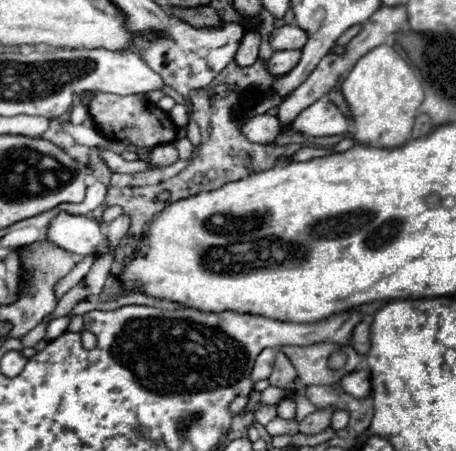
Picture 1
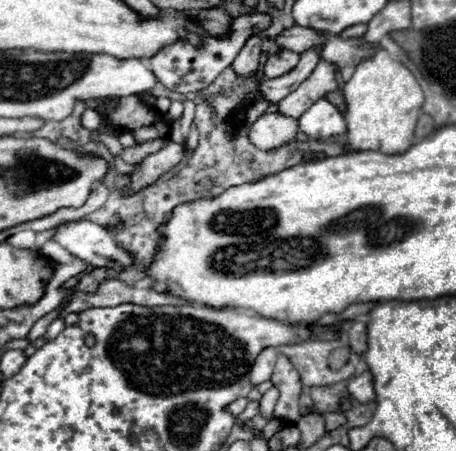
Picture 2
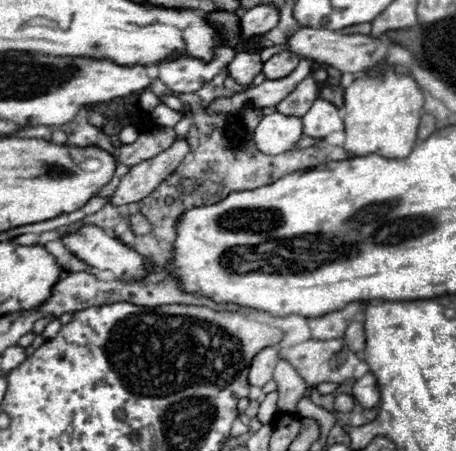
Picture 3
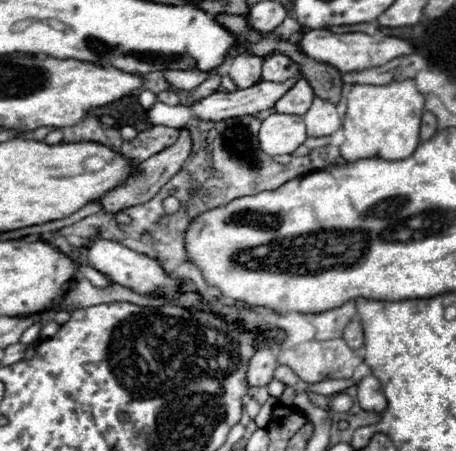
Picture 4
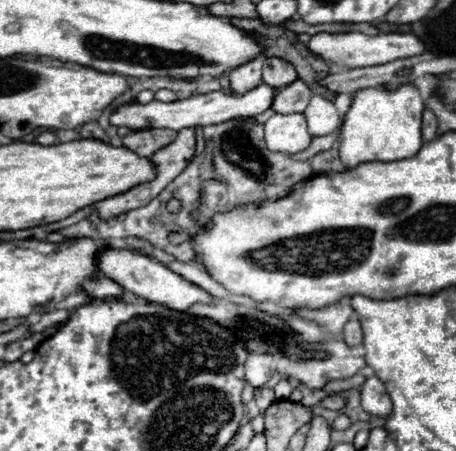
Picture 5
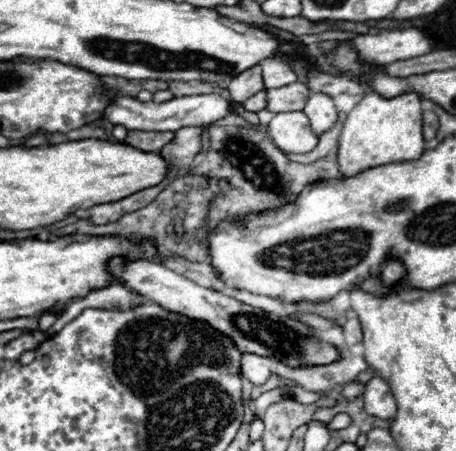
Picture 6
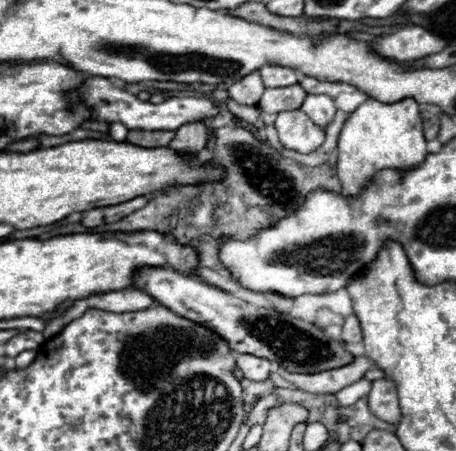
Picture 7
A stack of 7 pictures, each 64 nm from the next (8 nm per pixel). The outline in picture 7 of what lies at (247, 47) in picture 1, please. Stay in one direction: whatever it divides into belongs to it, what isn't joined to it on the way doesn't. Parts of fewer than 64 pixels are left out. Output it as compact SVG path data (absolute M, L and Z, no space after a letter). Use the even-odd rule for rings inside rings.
M252 72L252 74L244 76L242 80L234 82L228 88L230 98L236 100L238 104L246 104L246 106L256 106L260 96L262 96L262 92L264 92L264 84L262 84L258 72Z

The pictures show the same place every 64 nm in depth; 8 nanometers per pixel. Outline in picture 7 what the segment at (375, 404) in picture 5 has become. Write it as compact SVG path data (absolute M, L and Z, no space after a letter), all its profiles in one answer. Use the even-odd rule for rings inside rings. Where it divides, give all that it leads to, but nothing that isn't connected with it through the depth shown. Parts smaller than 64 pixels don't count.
M382 378L382 380L374 380L372 390L368 394L368 404L374 416L378 416L380 420L398 426L402 420L402 412L400 412L400 404L398 404L398 390L396 384L390 378Z

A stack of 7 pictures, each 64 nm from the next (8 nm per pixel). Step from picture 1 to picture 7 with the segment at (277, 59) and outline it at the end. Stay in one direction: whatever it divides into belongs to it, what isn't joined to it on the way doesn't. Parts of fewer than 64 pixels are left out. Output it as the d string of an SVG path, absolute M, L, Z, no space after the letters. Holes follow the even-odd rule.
M272 64L262 66L260 74L264 80L264 86L292 86L292 84L298 84L300 80L298 72L284 66L272 66Z

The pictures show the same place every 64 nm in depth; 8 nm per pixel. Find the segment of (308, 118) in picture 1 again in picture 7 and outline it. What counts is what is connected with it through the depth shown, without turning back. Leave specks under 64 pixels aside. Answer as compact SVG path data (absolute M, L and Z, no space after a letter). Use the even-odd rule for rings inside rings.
M320 94L320 96L306 96L306 100L302 104L302 110L314 120L314 124L324 128L334 118L336 106L334 106L334 100L330 96Z

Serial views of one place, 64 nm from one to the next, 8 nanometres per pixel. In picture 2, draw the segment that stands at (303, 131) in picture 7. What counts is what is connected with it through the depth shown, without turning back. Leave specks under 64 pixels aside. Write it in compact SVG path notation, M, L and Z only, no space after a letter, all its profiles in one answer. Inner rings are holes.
M264 114L250 128L250 142L266 152L290 144L298 134L298 120L284 114Z

